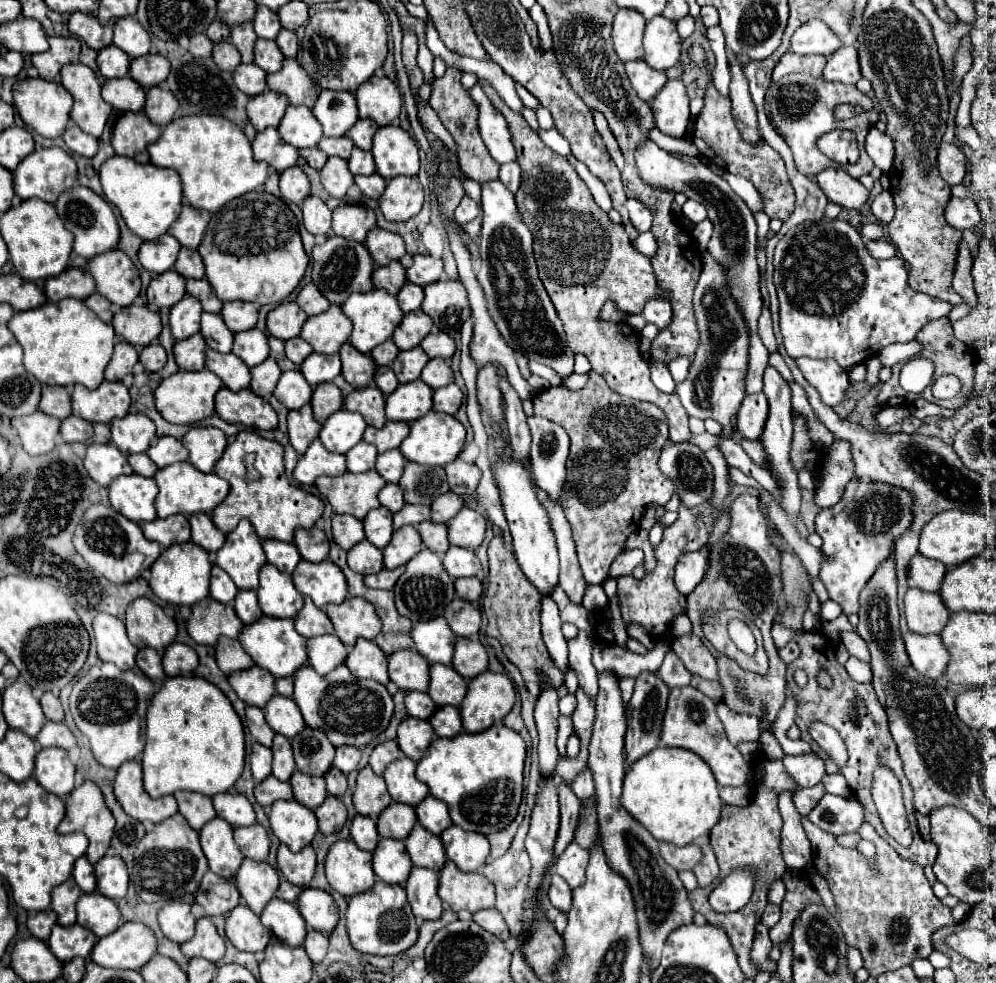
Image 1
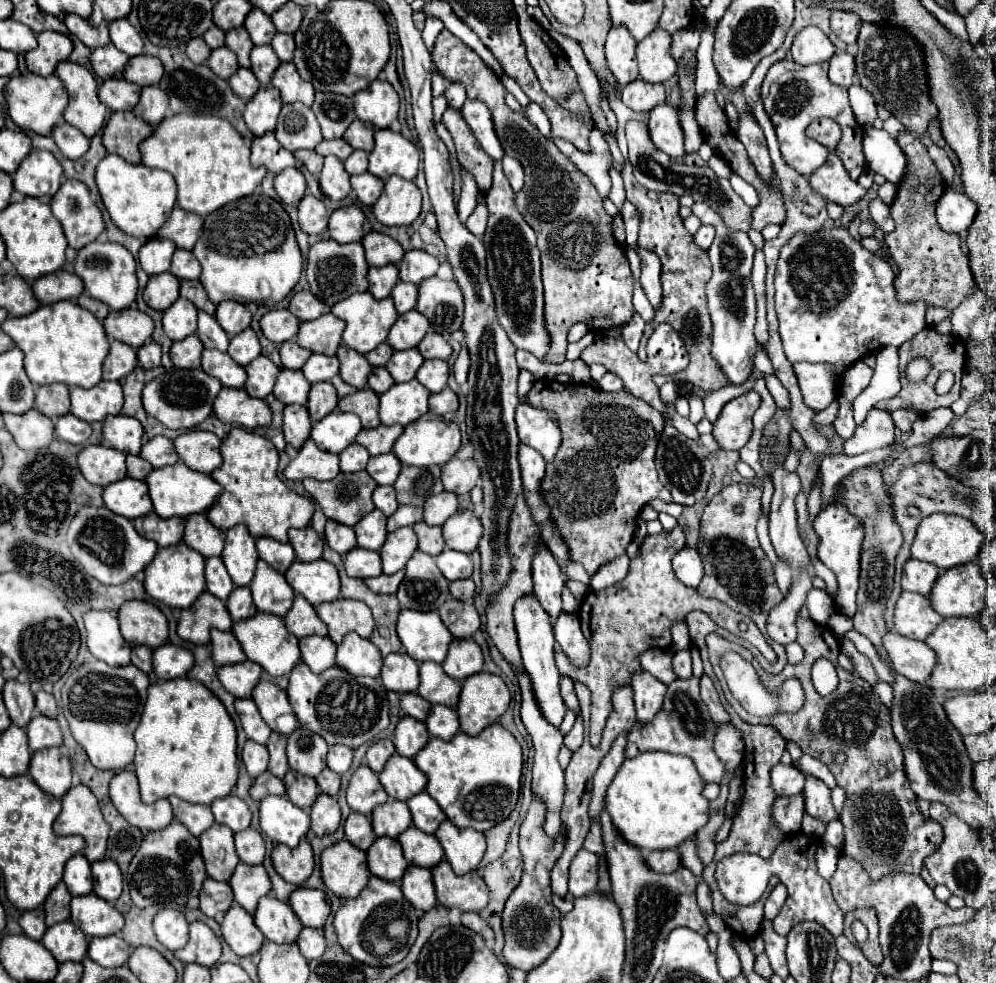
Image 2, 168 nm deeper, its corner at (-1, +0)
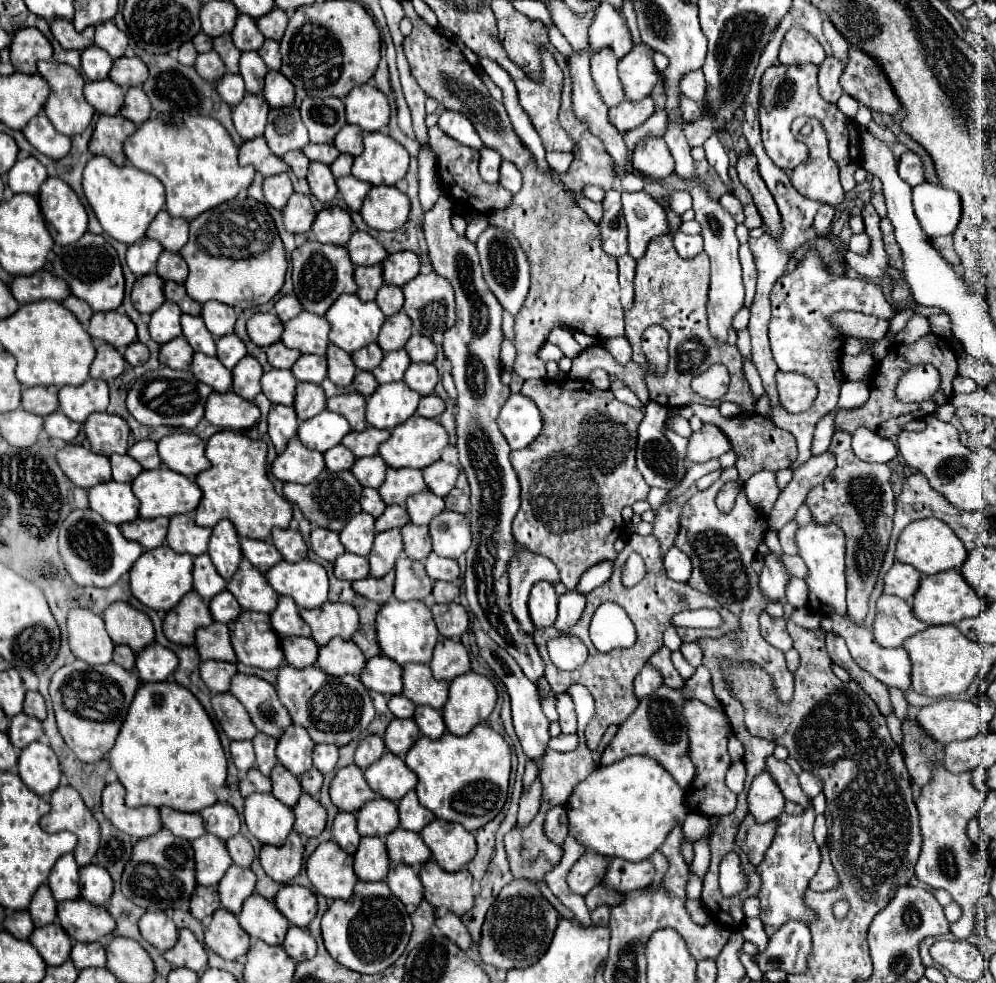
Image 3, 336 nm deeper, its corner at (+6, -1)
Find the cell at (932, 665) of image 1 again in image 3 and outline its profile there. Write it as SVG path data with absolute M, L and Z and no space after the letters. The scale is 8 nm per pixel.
M827 614L821 620L821 628L827 632L835 632L839 636L845 638L847 648L853 656L853 660L867 670L869 674L873 674L877 680L881 680L885 686L895 686L901 690L911 688L911 658L907 658L907 652L903 648L883 648L875 642L873 634L869 630L865 630L863 626L857 626L849 620L849 616L839 616L839 614Z

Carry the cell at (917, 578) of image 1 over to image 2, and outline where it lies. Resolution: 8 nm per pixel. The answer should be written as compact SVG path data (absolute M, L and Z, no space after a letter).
M908 559L904 565L904 575L902 575L902 591L914 591L928 597L936 577L938 577L936 565Z

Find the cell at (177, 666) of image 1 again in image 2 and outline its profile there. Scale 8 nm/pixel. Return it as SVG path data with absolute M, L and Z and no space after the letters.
M166 643L154 649L152 665L154 665L154 675L158 677L158 681L178 679L190 671L190 667L194 665L194 655L186 647Z

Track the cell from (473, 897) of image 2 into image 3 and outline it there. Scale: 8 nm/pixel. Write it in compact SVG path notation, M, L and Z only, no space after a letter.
M429 860L423 864L419 878L425 888L425 900L433 904L437 910L445 908L455 912L457 916L463 916L467 910L471 910L475 894L473 894L473 876L469 870L459 872L445 872L441 870L435 860Z

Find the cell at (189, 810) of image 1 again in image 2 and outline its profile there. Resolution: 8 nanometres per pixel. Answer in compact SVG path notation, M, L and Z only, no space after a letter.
M170 797L168 799L174 811L174 819L180 821L182 825L186 825L186 829L198 837L200 833L204 833L212 823L214 823L214 815L210 811L208 805L194 805L194 803L186 803L178 797Z

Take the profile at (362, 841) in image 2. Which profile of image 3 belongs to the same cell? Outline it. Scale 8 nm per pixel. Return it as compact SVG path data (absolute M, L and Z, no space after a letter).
M339 812L333 822L333 840L349 854L355 854L359 846L359 830L355 826L355 814L351 812Z

